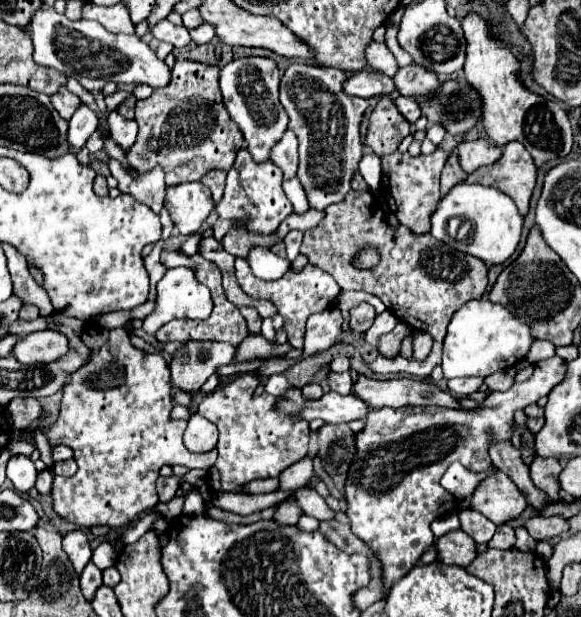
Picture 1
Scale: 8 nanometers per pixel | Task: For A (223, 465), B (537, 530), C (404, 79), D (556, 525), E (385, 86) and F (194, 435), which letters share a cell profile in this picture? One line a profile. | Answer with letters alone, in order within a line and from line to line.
A
B D
C
E
F

